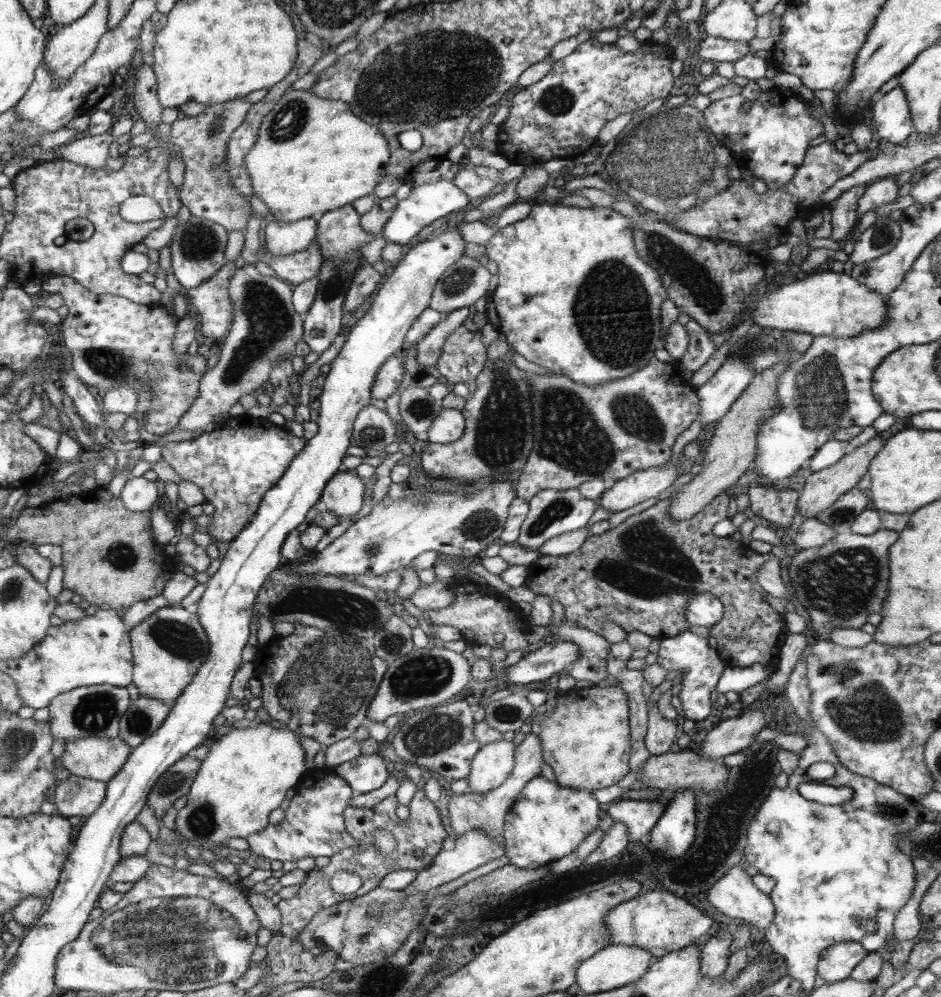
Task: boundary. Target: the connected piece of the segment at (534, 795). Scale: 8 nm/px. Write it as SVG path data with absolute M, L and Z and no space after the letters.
M534 777L518 796L505 822L503 838L509 862L518 868L536 869L568 857L596 830L602 809L591 790L563 787L546 777Z

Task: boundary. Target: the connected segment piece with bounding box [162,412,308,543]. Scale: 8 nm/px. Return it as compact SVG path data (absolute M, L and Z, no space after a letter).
M254 412L242 416L230 417L222 426L211 432L205 431L197 438L186 442L168 442L162 446L162 459L176 471L181 480L196 483L204 494L205 500L215 507L211 515L212 522L205 531L210 534L213 542L232 542L257 515L257 511L265 497L273 487L281 481L294 458L305 449L308 440L293 436L284 427L279 427L265 416Z

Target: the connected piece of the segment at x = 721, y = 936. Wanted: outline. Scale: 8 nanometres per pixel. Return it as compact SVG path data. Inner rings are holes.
M720 932L706 942L701 951L702 972L705 978L716 979L724 974L729 960L729 947L733 936L729 932Z

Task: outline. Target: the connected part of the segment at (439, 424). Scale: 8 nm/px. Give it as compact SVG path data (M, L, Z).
M442 409L437 414L429 430L429 439L427 442L435 446L444 446L457 442L464 433L465 418L461 411L456 409Z

